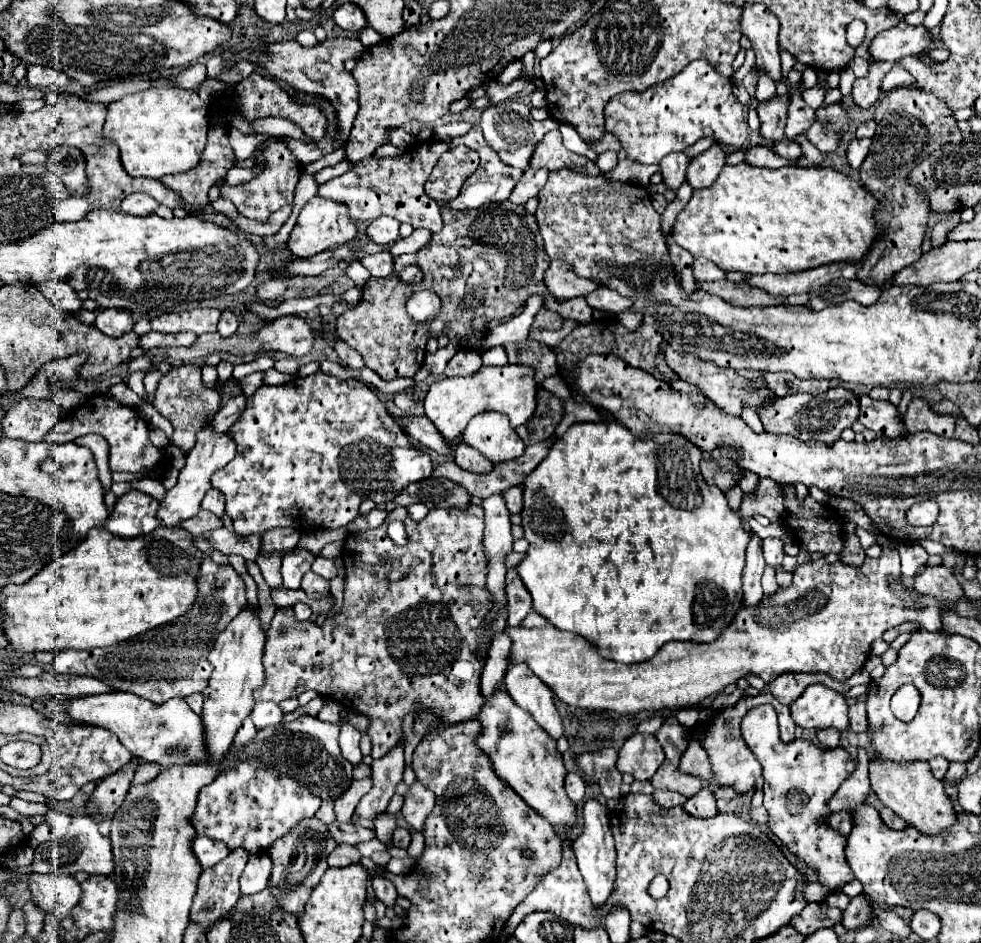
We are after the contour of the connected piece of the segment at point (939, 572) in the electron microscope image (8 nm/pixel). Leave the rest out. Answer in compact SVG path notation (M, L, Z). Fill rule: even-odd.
M943 564L925 566L925 570L919 576L915 576L915 590L921 594L949 598L949 600L955 600L957 596L963 594L957 578Z

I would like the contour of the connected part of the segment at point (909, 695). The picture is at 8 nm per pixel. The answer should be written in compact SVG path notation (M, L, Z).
M911 684L909 686L903 686L893 698L891 698L891 710L897 718L901 720L913 720L913 716L917 714L917 708L921 704L921 696L919 696L919 690L913 688Z

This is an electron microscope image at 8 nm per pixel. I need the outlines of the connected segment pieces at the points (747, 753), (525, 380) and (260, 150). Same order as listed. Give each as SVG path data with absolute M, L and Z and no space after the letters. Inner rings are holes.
M759 694L755 698L741 698L735 706L731 708L725 708L717 714L713 714L711 722L705 724L701 728L701 742L705 746L705 750L709 752L709 760L711 760L711 768L713 768L713 774L717 778L719 784L727 784L727 786L733 786L737 792L745 794L749 790L753 790L755 786L755 780L761 776L761 764L757 762L757 758L753 756L753 752L747 748L743 736L741 736L741 720L743 716L757 704L765 704L769 702L769 696L771 694Z
M505 364L505 366L481 366L481 370L473 376L465 378L443 378L431 384L425 396L425 416L437 426L437 430L445 436L445 440L455 442L457 436L465 430L471 416L495 410L509 416L513 428L525 424L535 408L537 408L537 390L535 368L523 364Z
M283 138L261 142L257 146L255 166L263 166L263 168L259 170L259 174L253 180L245 182L245 184L237 184L237 186L223 184L219 190L221 190L223 198L227 198L235 204L239 214L243 214L247 218L253 218L253 220L259 220L259 222L265 222L265 220L269 220L269 216L275 210L293 202L295 186L297 186L303 172L301 172L301 162L293 156L293 152L289 150L289 146Z

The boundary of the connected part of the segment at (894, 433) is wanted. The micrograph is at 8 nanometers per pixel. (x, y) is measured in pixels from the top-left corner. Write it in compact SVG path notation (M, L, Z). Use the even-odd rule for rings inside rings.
M863 394L861 400L861 416L859 422L873 430L877 436L897 438L905 432L905 424L901 420L901 414L897 406L893 406L889 400L873 400L871 396Z

